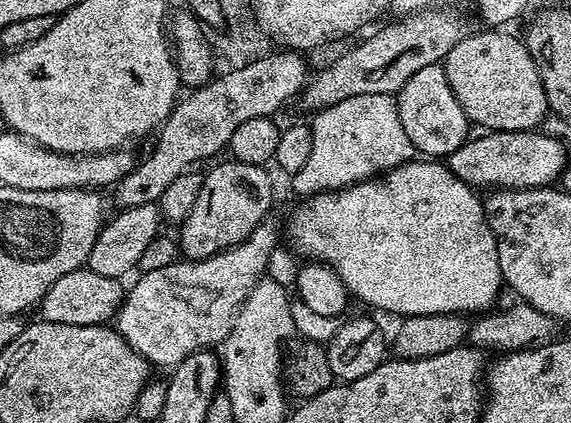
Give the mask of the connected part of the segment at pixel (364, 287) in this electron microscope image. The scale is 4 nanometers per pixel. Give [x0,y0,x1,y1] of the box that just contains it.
[288,160,502,318]

